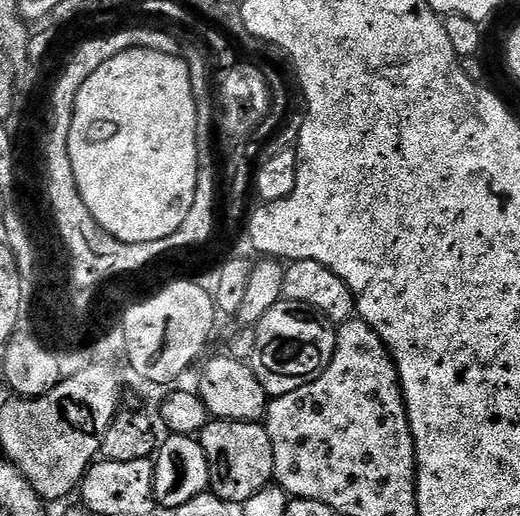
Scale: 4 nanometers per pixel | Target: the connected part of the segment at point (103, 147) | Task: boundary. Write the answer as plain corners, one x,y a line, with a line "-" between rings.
127,49
114,56
108,62
102,63
98,71
83,83
78,91
76,105
73,107
73,123
70,126
69,157
73,164
74,177
77,180
77,189
89,208
90,215
110,235
126,243
151,243
158,239
164,239
178,231
178,227
185,222
186,215
193,206
195,189
199,179
199,149
196,132
198,131
198,111
194,91
191,89
191,71
188,69
187,60
183,56
174,53
159,53
149,49

